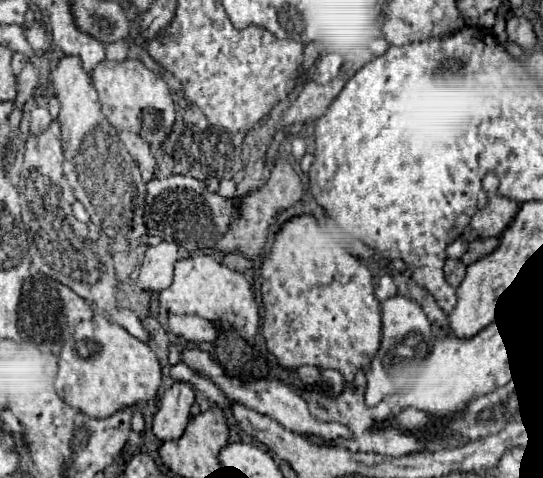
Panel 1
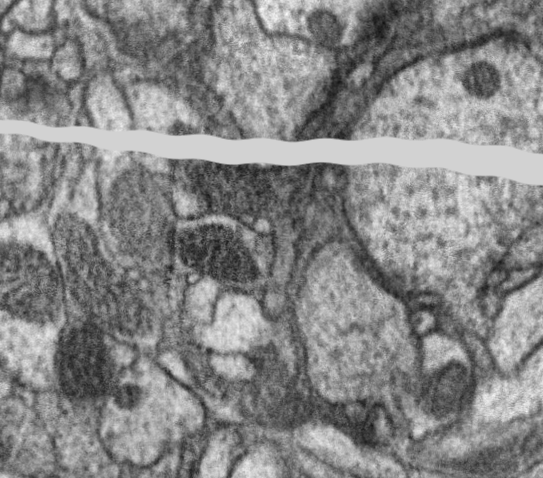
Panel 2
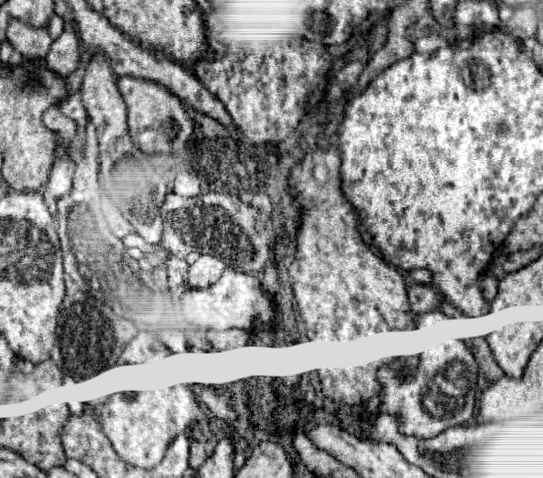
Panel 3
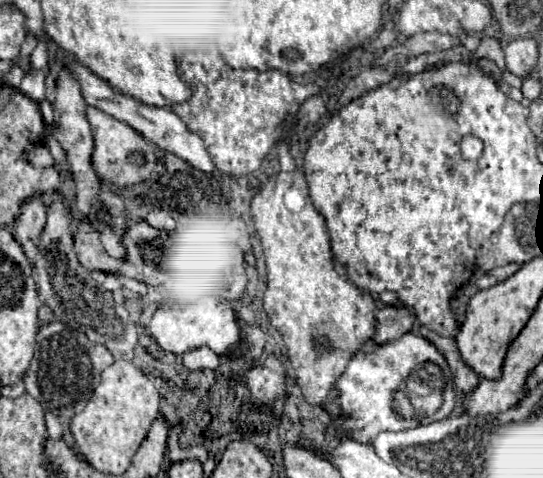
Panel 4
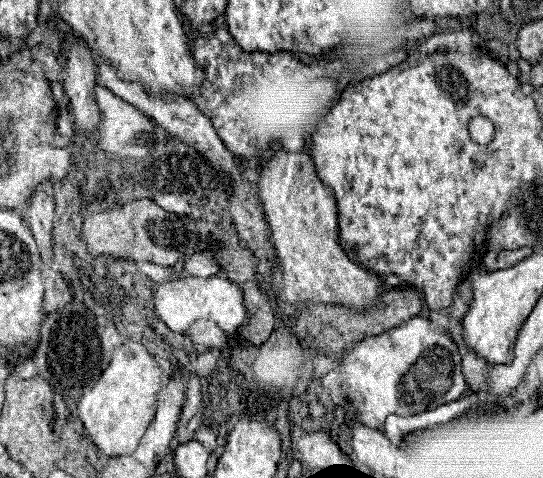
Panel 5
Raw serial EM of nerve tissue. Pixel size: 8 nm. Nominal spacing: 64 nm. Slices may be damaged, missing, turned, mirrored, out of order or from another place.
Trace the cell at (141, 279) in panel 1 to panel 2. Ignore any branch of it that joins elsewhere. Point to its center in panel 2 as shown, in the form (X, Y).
(201, 300)

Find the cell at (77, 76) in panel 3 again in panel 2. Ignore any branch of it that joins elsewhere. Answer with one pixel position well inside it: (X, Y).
(2, 282)

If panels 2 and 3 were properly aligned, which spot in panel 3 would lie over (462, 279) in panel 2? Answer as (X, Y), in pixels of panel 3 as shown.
(462, 258)

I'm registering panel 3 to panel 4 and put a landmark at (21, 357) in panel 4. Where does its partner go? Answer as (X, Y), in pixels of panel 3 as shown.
(45, 323)

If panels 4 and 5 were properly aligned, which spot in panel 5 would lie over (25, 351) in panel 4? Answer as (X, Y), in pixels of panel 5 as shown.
(34, 332)

